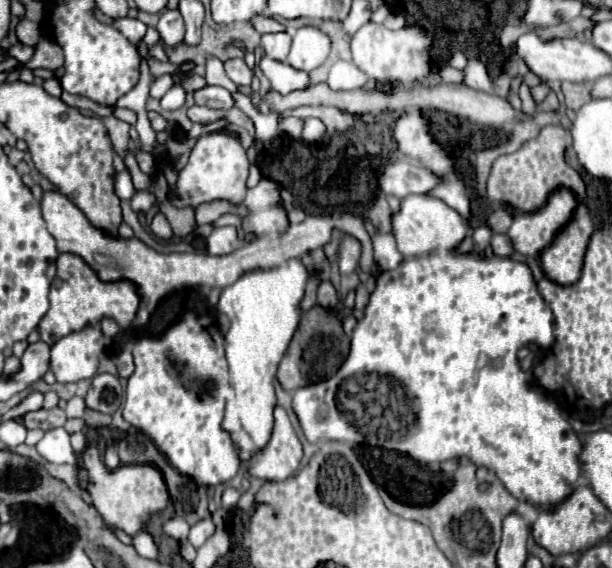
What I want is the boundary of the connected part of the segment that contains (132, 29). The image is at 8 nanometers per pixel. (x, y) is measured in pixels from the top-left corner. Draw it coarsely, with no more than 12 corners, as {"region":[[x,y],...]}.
{"region":[[114,18],[112,26],[132,46],[146,34],[146,24],[134,18]]}

